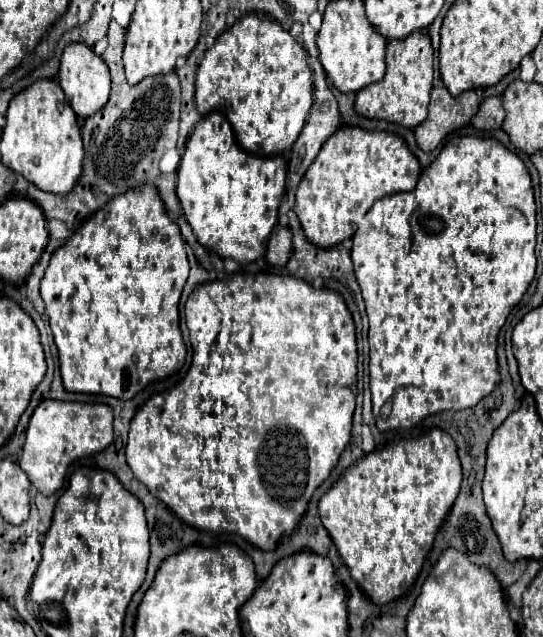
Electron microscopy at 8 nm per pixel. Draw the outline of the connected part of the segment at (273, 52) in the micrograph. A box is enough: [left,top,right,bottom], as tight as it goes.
[195,16,313,156]

